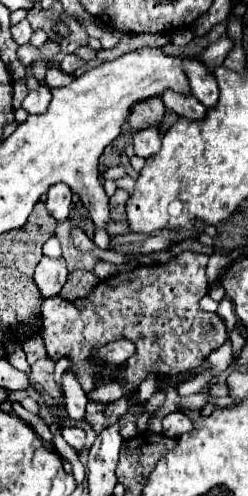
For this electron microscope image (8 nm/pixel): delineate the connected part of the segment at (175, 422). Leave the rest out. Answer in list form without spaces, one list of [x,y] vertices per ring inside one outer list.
[[[172,412],[162,420],[162,426],[164,426],[166,436],[180,438],[182,434],[186,434],[194,428],[194,422],[186,412]]]

